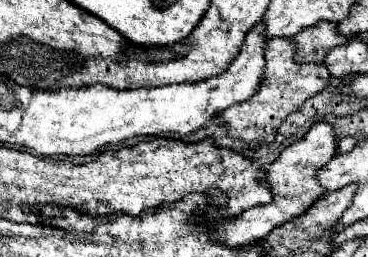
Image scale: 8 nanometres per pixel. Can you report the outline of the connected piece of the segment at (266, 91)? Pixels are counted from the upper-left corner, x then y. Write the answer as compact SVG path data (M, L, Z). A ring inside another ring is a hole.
M269 38L265 44L265 70L259 90L245 102L233 104L225 112L217 112L221 126L225 126L231 138L239 138L243 142L273 142L277 128L285 120L287 114L295 112L307 98L325 90L331 82L331 76L325 64L297 64L293 60L295 44L291 38Z

